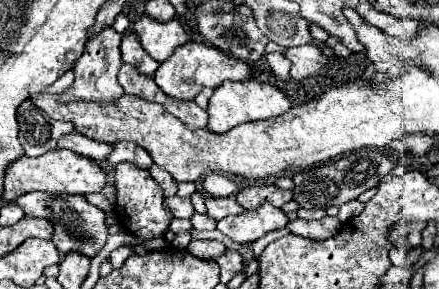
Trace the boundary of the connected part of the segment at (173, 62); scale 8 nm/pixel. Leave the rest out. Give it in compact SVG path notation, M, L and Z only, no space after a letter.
M191 42L191 44L181 44L169 60L165 60L155 74L157 86L171 98L177 100L193 100L205 86L207 88L217 88L225 80L249 80L251 78L251 66L245 64L243 60L237 60L233 56L227 56L225 52L219 52L213 46L207 46L203 42Z

